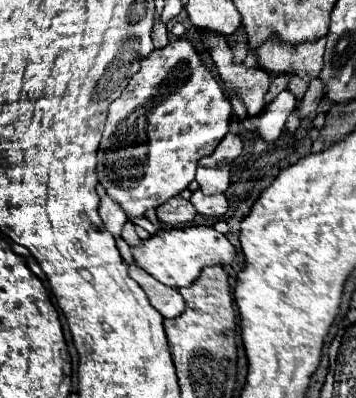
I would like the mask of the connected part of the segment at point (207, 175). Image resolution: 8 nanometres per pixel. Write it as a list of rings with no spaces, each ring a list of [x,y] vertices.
[[[229,164],[223,168],[197,168],[195,180],[199,182],[199,188],[203,194],[219,194],[229,188],[231,176],[229,176]]]

